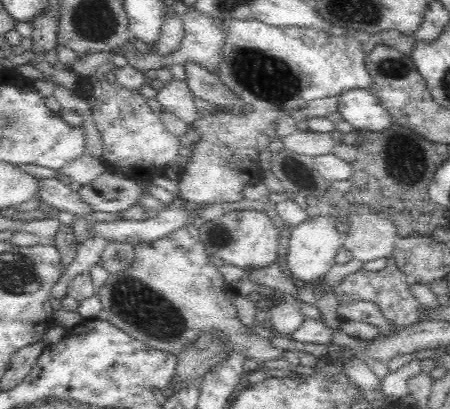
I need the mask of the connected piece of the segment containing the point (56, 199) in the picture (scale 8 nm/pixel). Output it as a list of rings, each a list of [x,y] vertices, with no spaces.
[[[42,179],[39,184],[39,199],[54,206],[59,211],[66,211],[75,217],[90,220],[94,211],[92,206],[82,200],[78,191],[62,183],[60,179]]]

